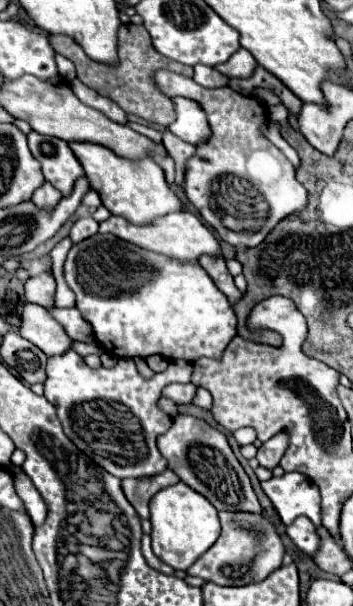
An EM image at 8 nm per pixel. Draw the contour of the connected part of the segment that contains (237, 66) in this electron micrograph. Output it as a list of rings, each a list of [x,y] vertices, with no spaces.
[[[239,48],[225,64],[215,66],[215,68],[227,78],[249,78],[255,66],[257,66],[255,58],[245,48]]]

